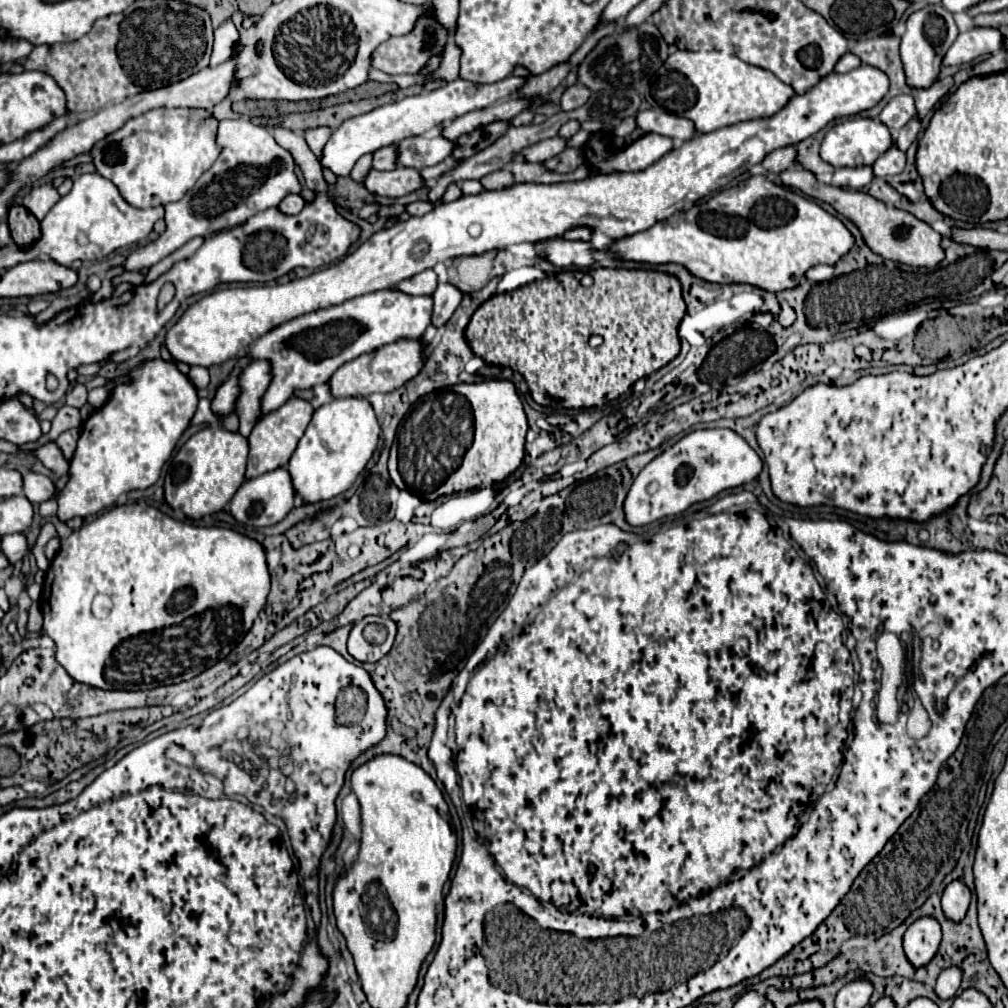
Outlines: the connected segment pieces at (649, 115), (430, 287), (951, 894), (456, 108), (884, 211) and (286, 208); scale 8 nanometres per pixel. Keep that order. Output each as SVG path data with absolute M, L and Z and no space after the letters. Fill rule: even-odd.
M656 107L639 111L635 115L637 127L643 129L645 133L657 133L665 137L679 137L683 141L691 139L695 135L693 123L685 117L675 117L669 111Z
M425 269L415 277L409 277L397 285L397 289L407 295L433 295L435 287L437 287L437 275L433 269Z
M961 879L951 881L943 891L943 913L945 913L945 917L949 917L951 921L961 921L961 917L965 917L965 913L967 913L969 901L971 901L969 887Z
M515 75L507 77L505 81L491 83L491 85L477 85L477 83L471 83L465 79L455 79L455 81L449 81L447 85L439 87L431 93L405 97L401 101L377 107L361 117L351 117L339 129L335 129L333 135L329 137L321 165L329 167L335 175L349 175L353 165L359 161L359 157L363 157L367 153L375 153L381 147L395 145L405 137L423 135L425 131L429 131L431 127L437 127L439 123L453 121L469 111L489 107L491 103L495 103L501 97L513 97L523 83L525 83L525 79L515 77Z
M785 169L779 173L779 179L785 187L795 187L807 197L829 203L837 213L851 219L855 223L855 227L861 231L865 245L873 253L877 253L885 259L913 265L913 267L935 267L945 257L945 253L939 245L941 235L937 231L933 231L925 221L919 221L915 215L911 215L907 211L901 211L895 207L891 209L885 203L877 201L875 197L869 197L863 191L853 191L853 189L843 189L843 187L819 183L815 179L815 175L807 169ZM815 185L817 185L817 189L815 189Z
M291 193L291 195L287 195L287 197L279 203L279 209L281 209L283 213L287 213L287 215L297 215L297 213L303 209L303 205L305 205L303 197Z

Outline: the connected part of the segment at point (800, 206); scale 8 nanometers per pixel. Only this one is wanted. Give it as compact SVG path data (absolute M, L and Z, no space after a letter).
M761 175L749 177L735 187L723 189L715 193L711 199L703 203L695 203L687 211L677 211L669 219L659 221L647 231L627 235L621 239L613 239L607 251L615 253L623 261L639 261L639 263L679 263L691 275L709 281L709 283L749 283L765 291L783 291L791 289L799 283L807 269L813 265L825 263L833 265L839 257L843 257L853 245L853 235L845 229L845 225L821 209L815 201L791 193L781 185L767 181Z

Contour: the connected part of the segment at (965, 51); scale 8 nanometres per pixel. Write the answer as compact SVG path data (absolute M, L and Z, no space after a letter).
M973 27L967 33L959 33L955 43L943 57L943 65L965 65L979 55L1001 49L1001 33L989 27Z

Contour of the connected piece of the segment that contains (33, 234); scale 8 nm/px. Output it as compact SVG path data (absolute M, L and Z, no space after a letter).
M17 203L11 205L7 217L9 217L11 237L17 245L31 245L41 235L39 221L23 205L17 205Z

